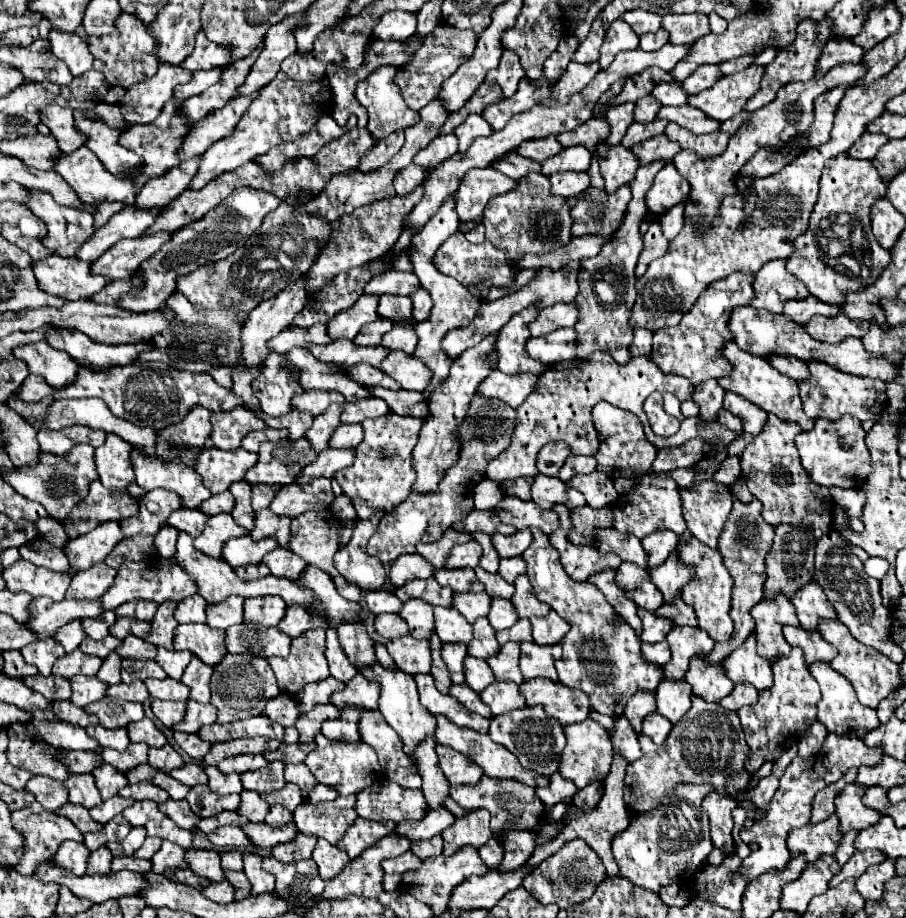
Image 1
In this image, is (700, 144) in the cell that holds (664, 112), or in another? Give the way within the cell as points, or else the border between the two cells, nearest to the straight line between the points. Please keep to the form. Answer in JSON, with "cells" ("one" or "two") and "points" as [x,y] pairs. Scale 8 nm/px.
{"cells":"two","points":[[668,122],[673,122],[674,124],[680,125],[681,127],[684,127],[685,129],[688,129],[689,131],[696,133],[697,135],[718,131]]}

